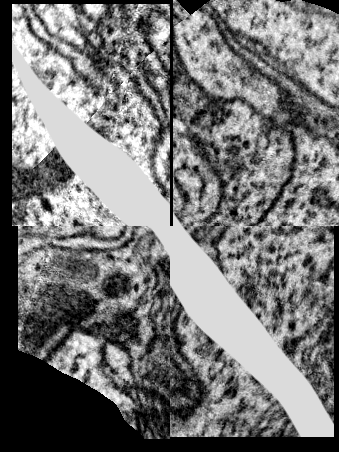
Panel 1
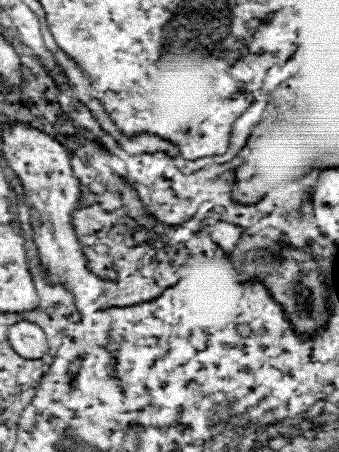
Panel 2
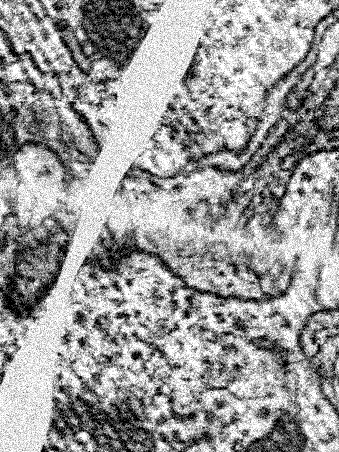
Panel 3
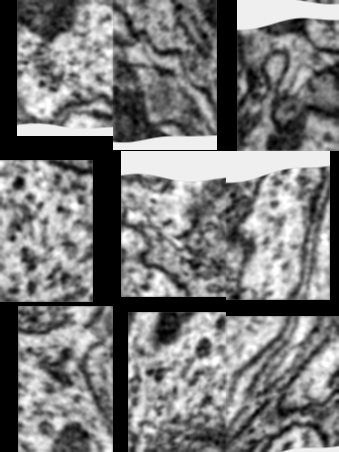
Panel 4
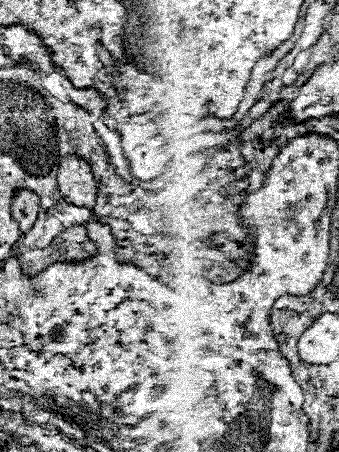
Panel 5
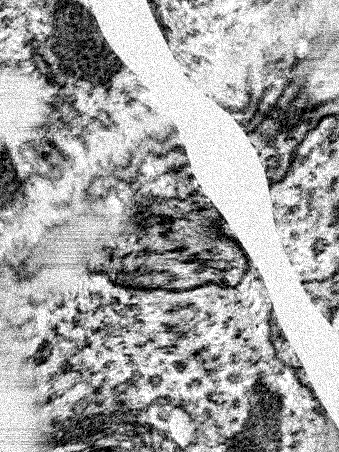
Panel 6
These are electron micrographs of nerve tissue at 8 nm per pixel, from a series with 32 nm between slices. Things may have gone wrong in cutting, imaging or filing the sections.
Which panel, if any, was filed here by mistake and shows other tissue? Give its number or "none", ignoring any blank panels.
none

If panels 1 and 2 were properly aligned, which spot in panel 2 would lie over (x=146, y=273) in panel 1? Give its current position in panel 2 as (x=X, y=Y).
(x=225, y=213)

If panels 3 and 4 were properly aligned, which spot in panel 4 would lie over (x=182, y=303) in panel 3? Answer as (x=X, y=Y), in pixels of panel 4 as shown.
(x=45, y=181)

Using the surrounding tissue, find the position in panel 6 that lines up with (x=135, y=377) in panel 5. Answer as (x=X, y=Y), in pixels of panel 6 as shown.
(x=130, y=371)

